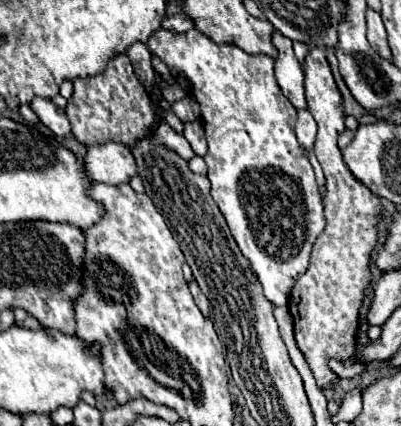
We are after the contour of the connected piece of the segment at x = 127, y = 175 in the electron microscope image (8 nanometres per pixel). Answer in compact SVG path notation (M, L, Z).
M107 142L95 148L87 148L83 156L83 170L91 182L123 184L137 174L133 154L125 144Z

